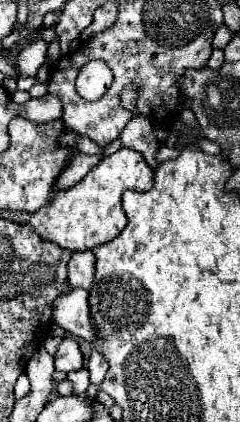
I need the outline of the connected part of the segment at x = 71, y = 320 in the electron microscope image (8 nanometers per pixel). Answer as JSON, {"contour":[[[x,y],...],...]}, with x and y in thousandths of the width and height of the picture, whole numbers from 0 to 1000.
{"contour":[[[292,685],[275,699],[250,699],[217,718],[217,756],[225,770],[300,789],[308,799],[342,799],[358,808],[392,808],[383,794],[383,756],[367,756],[367,690],[358,685]]]}

